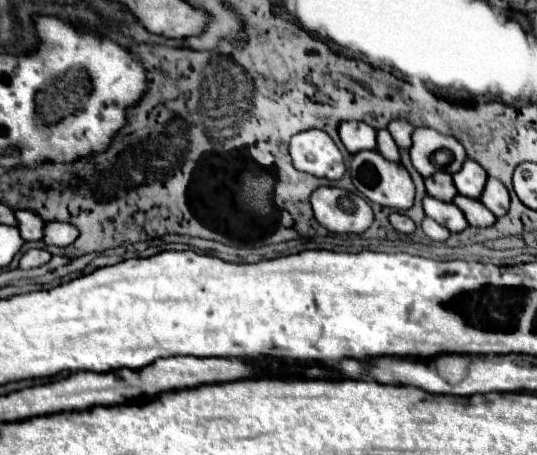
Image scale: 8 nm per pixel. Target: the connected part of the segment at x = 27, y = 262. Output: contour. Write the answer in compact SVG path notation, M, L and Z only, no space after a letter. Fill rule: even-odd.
M40 248L40 250L28 250L28 252L20 258L20 268L24 268L24 270L28 270L28 268L38 268L38 266L46 264L50 258L52 258L52 254L50 254L48 250L44 250L44 248Z

